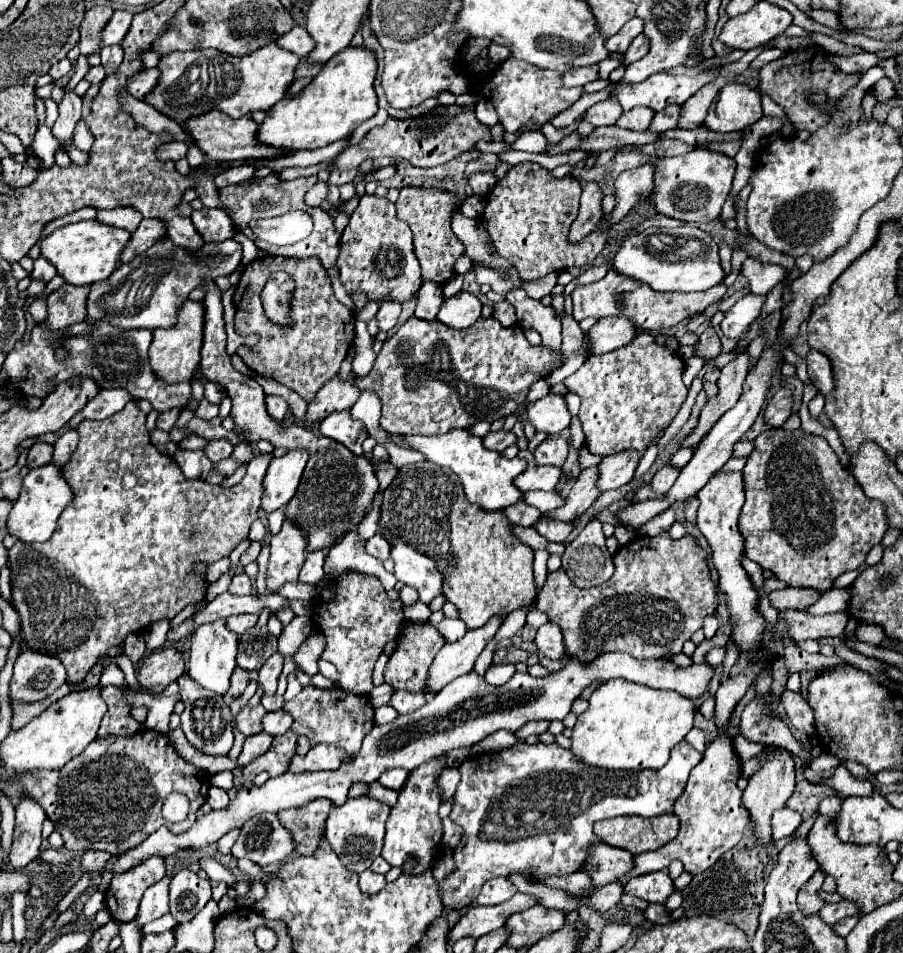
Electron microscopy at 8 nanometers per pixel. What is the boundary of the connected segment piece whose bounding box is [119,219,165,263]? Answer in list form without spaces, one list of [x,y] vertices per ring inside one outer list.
[[[143,219],[139,229],[131,235],[129,243],[125,245],[123,253],[119,255],[119,261],[121,263],[131,261],[133,257],[137,257],[143,251],[147,251],[161,237],[165,237],[165,225],[159,219]]]

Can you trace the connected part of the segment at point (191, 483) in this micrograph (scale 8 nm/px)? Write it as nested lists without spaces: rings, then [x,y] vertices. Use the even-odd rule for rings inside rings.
[[[131,401],[123,411],[119,411],[117,415],[105,419],[105,421],[83,421],[79,425],[79,435],[81,441],[75,449],[75,453],[71,455],[69,463],[61,469],[65,481],[71,485],[73,491],[73,501],[71,505],[67,505],[67,509],[61,513],[61,531],[57,529],[49,541],[45,543],[21,543],[17,541],[11,549],[9,549],[9,561],[11,561],[11,587],[13,587],[13,605],[21,617],[21,631],[23,631],[23,639],[27,641],[29,649],[41,651],[41,653],[51,653],[51,655],[59,655],[59,659],[63,661],[65,669],[67,669],[67,679],[73,683],[79,683],[85,679],[87,671],[97,663],[97,657],[105,651],[109,651],[115,645],[121,645],[125,641],[125,637],[131,633],[139,633],[145,627],[149,627],[153,621],[165,619],[165,617],[175,617],[185,605],[189,603],[199,603],[205,595],[205,577],[193,573],[193,565],[195,563],[213,563],[219,561],[223,557],[227,557],[249,533],[251,523],[257,519],[257,511],[261,507],[261,495],[263,495],[263,477],[265,471],[269,467],[269,461],[273,459],[273,455],[259,455],[255,457],[249,465],[247,465],[247,475],[243,477],[243,481],[231,489],[219,487],[219,485],[211,485],[203,479],[185,479],[183,471],[179,469],[179,465],[173,461],[173,457],[163,455],[157,447],[151,445],[149,441],[149,431],[145,427],[145,413]]]

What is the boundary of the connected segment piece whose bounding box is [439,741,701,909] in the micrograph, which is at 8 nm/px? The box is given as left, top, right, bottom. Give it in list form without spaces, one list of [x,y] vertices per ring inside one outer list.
[[[687,741],[673,747],[671,759],[661,769],[643,771],[615,771],[615,769],[591,769],[583,761],[575,761],[575,755],[561,749],[557,743],[545,745],[515,745],[495,753],[483,753],[483,757],[471,757],[461,767],[461,783],[455,793],[455,805],[451,819],[463,829],[461,849],[455,849],[457,869],[449,879],[441,881],[441,901],[449,909],[469,907],[483,887],[485,881],[509,875],[511,871],[521,873],[529,881],[541,881],[549,875],[575,873],[585,863],[587,843],[597,843],[593,835],[593,823],[619,815],[643,815],[655,817],[671,811],[677,797],[683,793],[691,769],[701,761],[701,753],[695,751]]]

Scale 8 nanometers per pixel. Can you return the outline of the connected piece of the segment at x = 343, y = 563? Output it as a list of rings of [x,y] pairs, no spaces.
[[[355,531],[347,533],[347,537],[343,537],[343,541],[335,545],[335,549],[331,549],[325,559],[327,577],[335,579],[345,571],[367,573],[367,575],[375,575],[383,583],[385,591],[391,591],[397,583],[395,575],[387,573],[383,563],[365,551],[365,543],[367,539],[359,539],[359,533]]]

